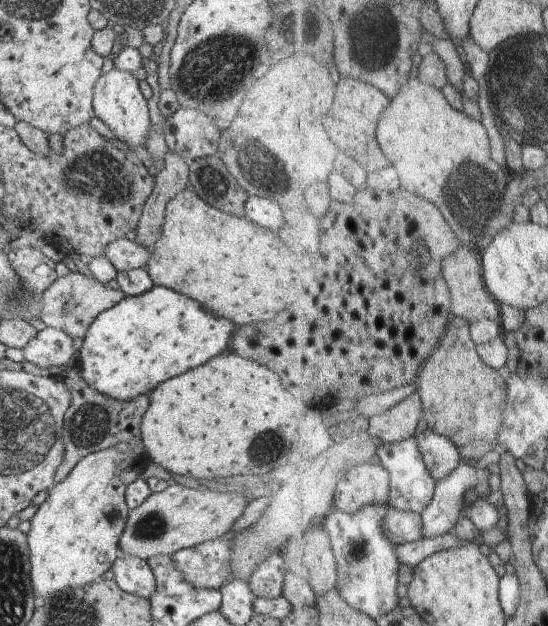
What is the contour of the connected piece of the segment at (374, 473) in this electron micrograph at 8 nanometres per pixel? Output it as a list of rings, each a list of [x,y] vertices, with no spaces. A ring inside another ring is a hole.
[[[364,463],[345,475],[336,490],[336,509],[357,513],[368,505],[391,504],[392,473],[384,465]]]

